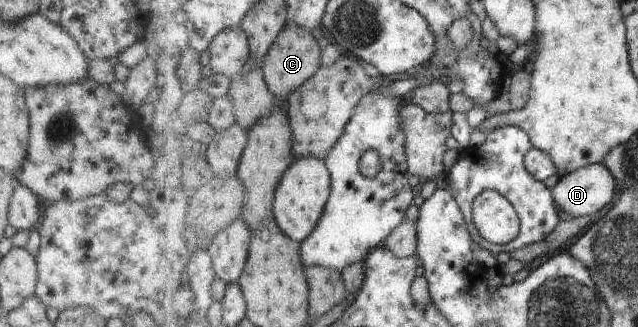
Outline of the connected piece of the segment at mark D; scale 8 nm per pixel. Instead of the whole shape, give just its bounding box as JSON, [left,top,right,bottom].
[552,163,618,218]

